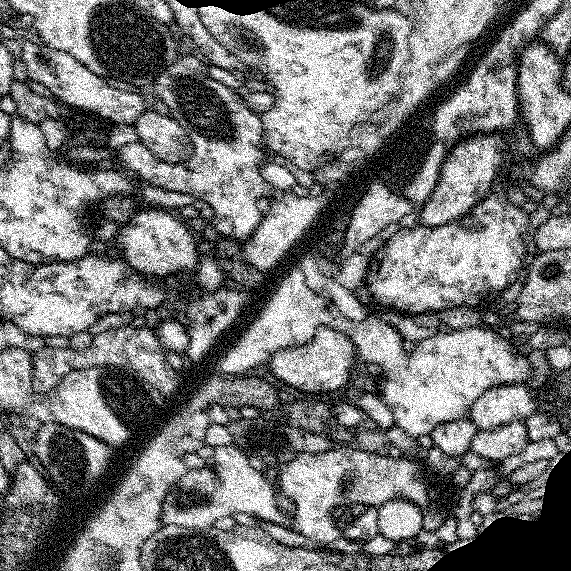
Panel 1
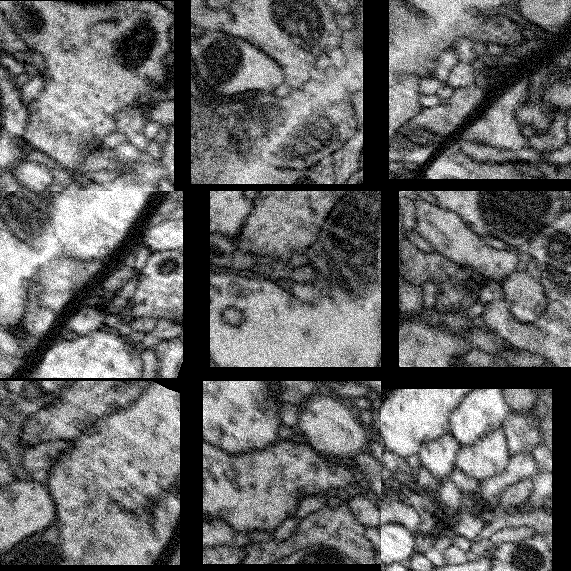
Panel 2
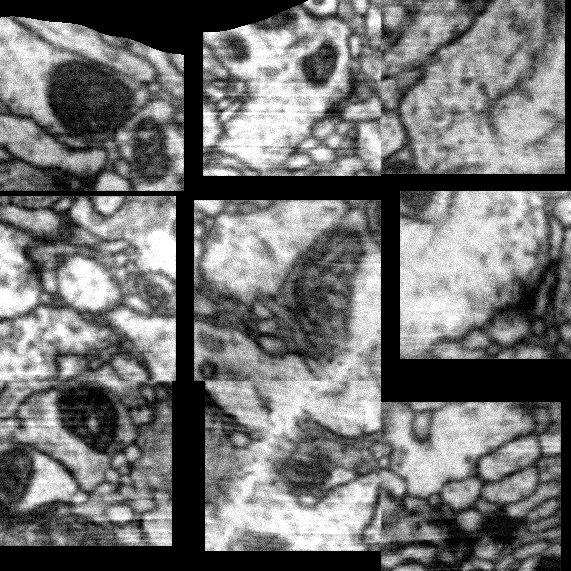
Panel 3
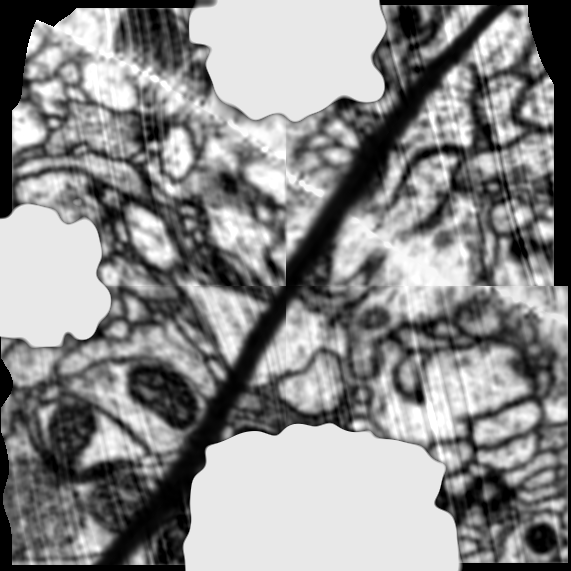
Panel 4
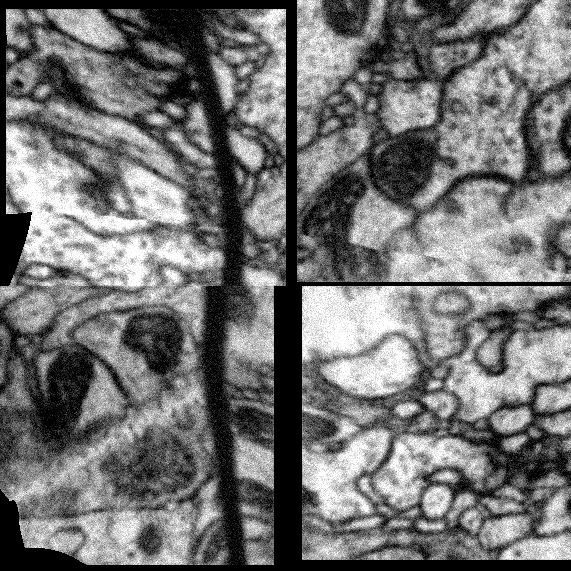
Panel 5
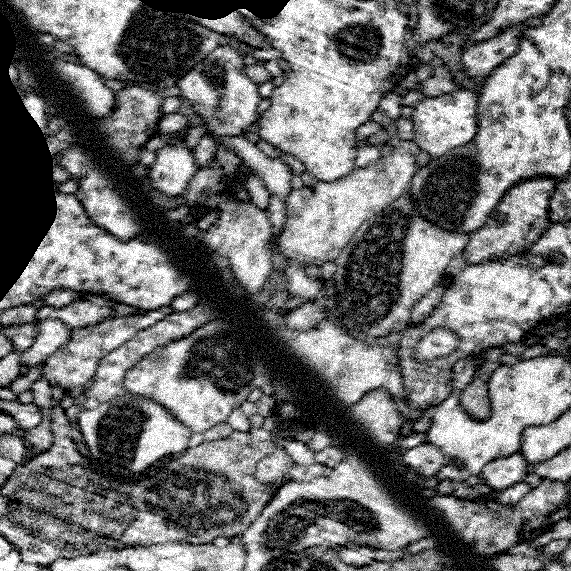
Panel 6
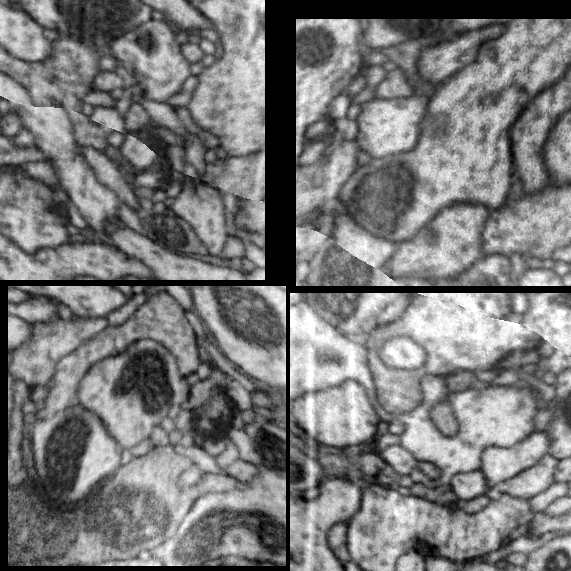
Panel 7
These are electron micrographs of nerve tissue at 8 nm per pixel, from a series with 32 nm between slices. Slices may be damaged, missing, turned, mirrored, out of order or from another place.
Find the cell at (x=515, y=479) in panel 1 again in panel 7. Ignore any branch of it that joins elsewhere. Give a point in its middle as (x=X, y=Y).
(x=562, y=506)

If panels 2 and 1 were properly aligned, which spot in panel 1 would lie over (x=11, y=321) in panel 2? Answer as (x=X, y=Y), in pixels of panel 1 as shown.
(x=354, y=283)

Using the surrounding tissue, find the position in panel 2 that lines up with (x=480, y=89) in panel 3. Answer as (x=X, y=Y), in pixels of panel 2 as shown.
(x=140, y=477)

